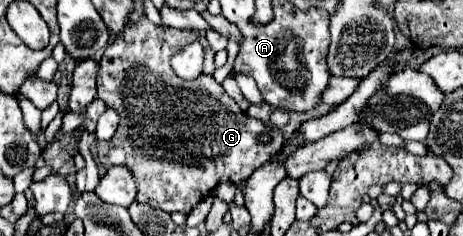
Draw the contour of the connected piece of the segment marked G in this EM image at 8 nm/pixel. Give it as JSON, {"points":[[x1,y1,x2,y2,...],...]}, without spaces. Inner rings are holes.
{"points":[[148,18,138,22,128,22,116,40,106,48,100,60,98,72,98,98,112,106,120,114,120,126,110,140,98,140,98,156,102,166,108,170,112,166,126,166,138,186,138,202,160,208,168,214,190,212,200,200,204,200,222,180,244,182,250,174,266,164,272,152,278,152,284,144,282,132,278,128,266,126,256,118,244,114,228,94,224,94,222,84,212,76,200,76,192,82,182,80,174,74,170,58,182,46,198,40,196,30,176,30,164,28],[260,134,268,134,270,142,262,144]]}

